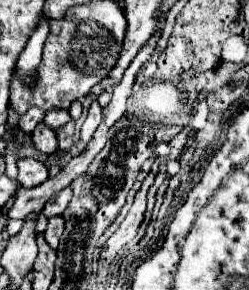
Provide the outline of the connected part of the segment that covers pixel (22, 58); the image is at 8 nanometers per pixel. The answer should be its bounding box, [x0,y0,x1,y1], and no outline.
[17,16,49,82]

